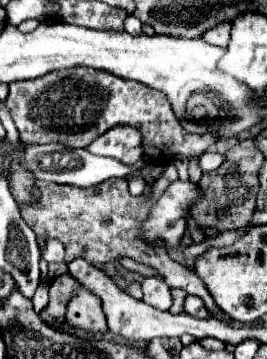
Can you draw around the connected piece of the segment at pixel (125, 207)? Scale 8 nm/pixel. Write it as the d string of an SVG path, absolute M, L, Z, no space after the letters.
M173 164L167 166L163 176L153 184L151 198L145 196L131 196L127 190L127 180L111 178L107 182L101 182L93 188L79 188L79 186L67 186L67 184L51 184L39 180L37 186L41 188L41 200L37 204L25 204L21 208L23 220L29 224L29 228L37 234L37 240L51 240L57 238L65 244L65 262L71 262L75 258L83 258L93 266L117 260L119 256L129 256L141 264L153 266L165 280L169 288L183 288L187 294L199 296L211 314L219 320L227 318L227 314L221 314L219 308L215 308L211 294L205 290L203 282L197 278L197 274L191 268L185 268L177 262L173 262L167 256L167 250L163 246L147 248L139 240L139 224L147 218L151 204L167 190L171 182L177 180L177 170Z

